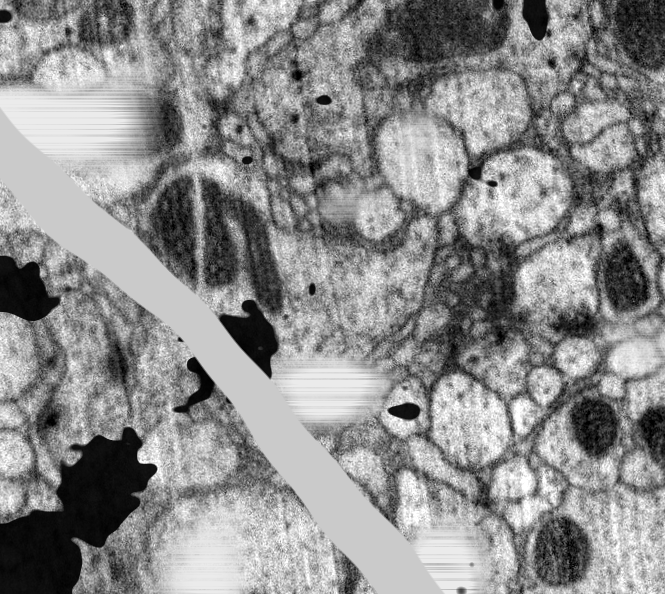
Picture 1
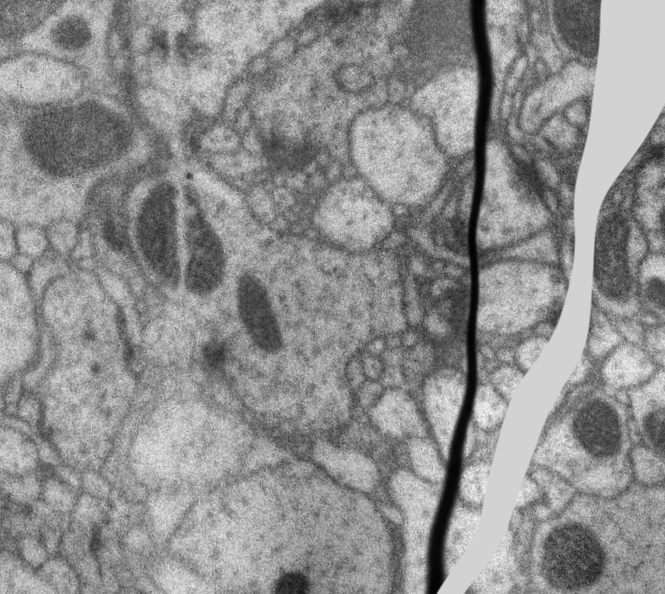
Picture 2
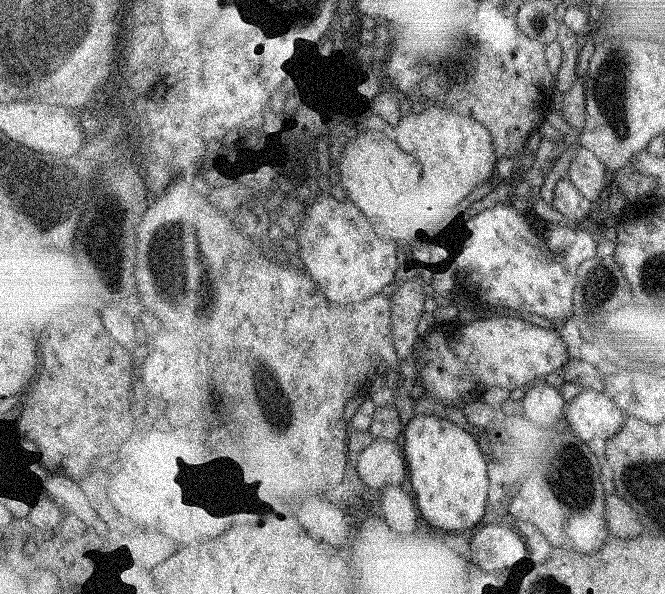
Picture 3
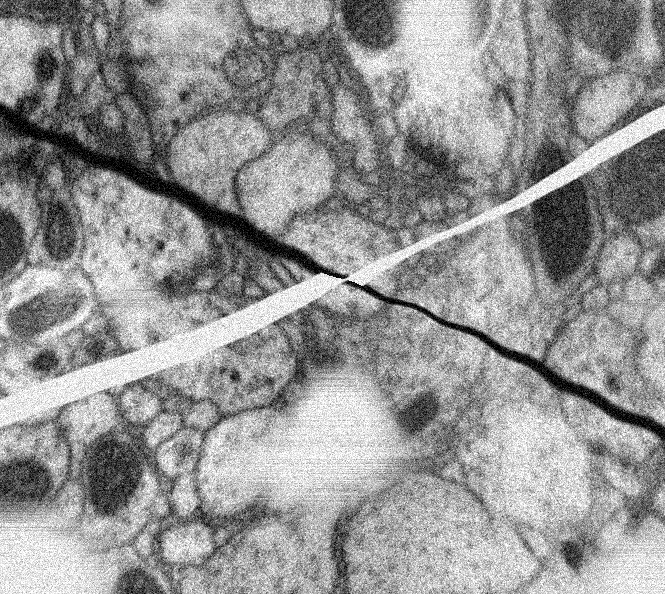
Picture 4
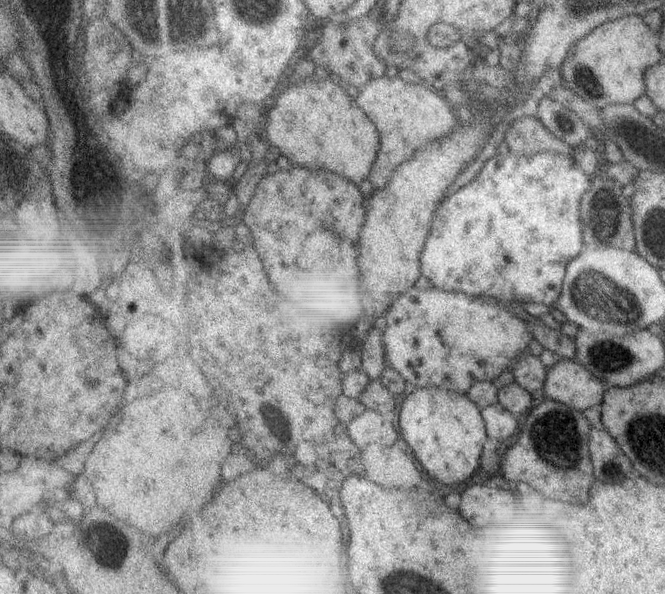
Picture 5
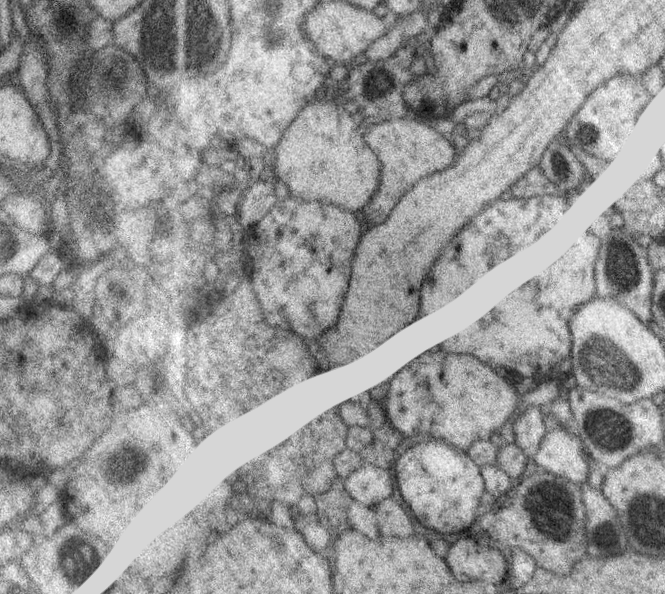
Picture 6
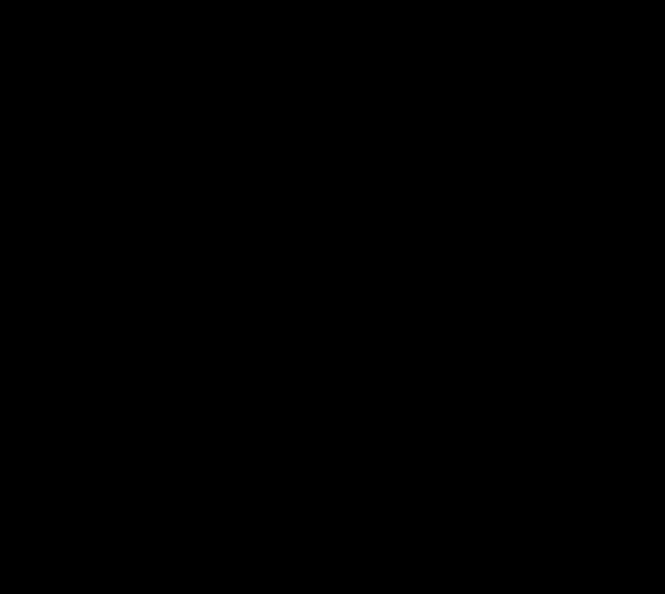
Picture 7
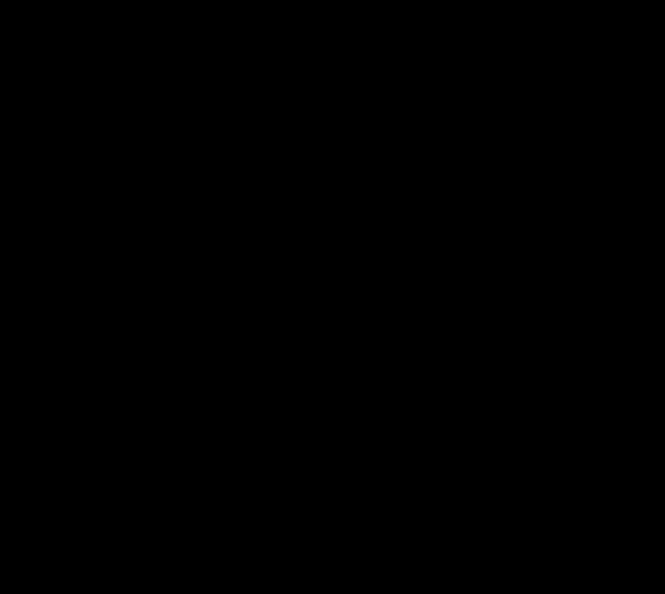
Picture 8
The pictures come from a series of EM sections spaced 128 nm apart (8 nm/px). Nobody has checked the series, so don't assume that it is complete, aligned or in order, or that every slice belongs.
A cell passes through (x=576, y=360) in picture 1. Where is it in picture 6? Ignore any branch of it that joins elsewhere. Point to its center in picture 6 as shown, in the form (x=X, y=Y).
(x=532, y=426)

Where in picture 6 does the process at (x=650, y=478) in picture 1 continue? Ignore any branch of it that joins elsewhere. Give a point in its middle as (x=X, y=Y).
(x=607, y=538)

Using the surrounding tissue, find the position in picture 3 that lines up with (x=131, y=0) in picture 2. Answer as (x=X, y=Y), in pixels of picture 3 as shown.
(x=153, y=40)

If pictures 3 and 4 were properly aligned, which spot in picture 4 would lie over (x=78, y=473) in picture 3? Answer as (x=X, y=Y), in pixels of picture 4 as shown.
(x=609, y=479)

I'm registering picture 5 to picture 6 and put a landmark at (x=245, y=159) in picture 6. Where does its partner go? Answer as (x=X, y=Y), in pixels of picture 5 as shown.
(x=235, y=127)

